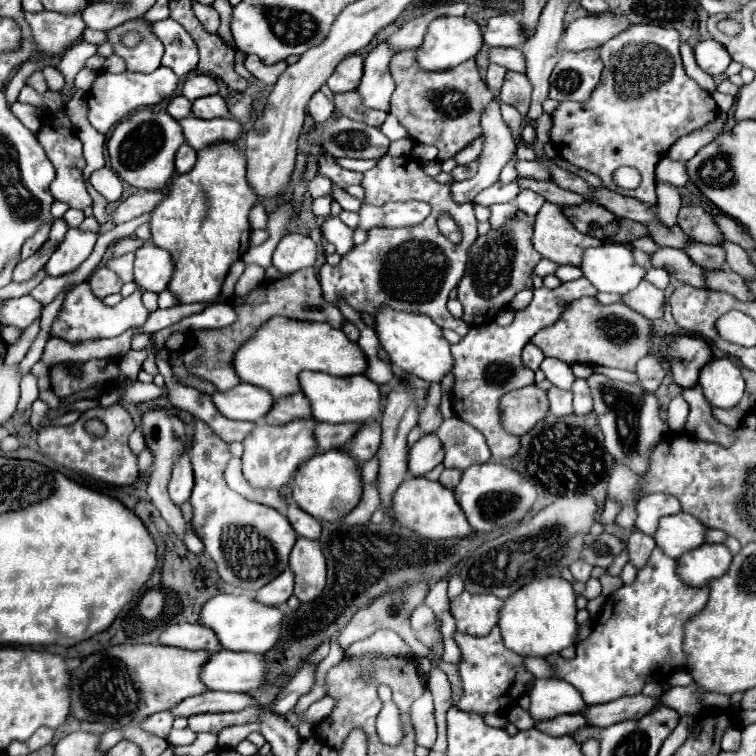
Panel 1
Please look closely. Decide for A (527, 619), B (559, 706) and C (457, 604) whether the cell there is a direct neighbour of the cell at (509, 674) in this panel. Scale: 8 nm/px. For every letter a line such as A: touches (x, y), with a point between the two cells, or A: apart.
A: touches (507, 646)
B: touches (532, 686)
C: touches (476, 636)

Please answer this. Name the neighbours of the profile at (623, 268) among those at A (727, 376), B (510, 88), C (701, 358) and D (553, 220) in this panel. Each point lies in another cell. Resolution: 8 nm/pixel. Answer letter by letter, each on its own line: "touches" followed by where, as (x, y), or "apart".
A: apart
B: apart
C: apart
D: touches (588, 248)

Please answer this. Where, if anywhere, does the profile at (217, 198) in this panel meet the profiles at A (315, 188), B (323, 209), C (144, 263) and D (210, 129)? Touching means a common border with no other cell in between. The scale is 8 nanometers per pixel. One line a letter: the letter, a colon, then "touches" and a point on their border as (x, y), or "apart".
A: apart
B: apart
C: touches (170, 257)
D: touches (217, 143)

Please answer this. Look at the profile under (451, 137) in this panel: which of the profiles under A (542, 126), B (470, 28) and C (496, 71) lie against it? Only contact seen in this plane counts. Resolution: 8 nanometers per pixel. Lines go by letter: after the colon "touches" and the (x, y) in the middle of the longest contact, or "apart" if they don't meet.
A: apart
B: touches (438, 70)
C: touches (487, 85)

